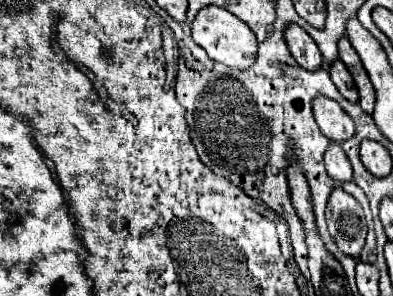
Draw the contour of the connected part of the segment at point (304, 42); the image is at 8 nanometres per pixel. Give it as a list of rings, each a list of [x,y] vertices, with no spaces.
[[[289,26],[285,30],[285,40],[287,40],[287,46],[293,54],[293,58],[297,60],[297,64],[309,72],[315,72],[323,66],[323,58],[321,58],[321,52],[315,44],[315,40],[299,26]]]

